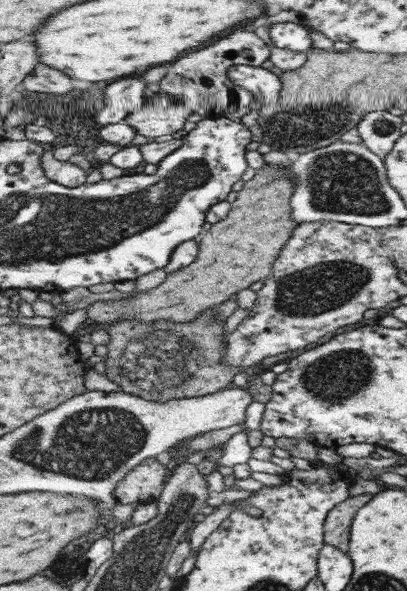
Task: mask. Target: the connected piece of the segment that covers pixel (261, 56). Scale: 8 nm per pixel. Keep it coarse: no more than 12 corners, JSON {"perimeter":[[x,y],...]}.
{"perimeter":[[238,26],[177,60],[159,81],[205,119],[241,118],[257,98],[229,78],[271,55]]}

